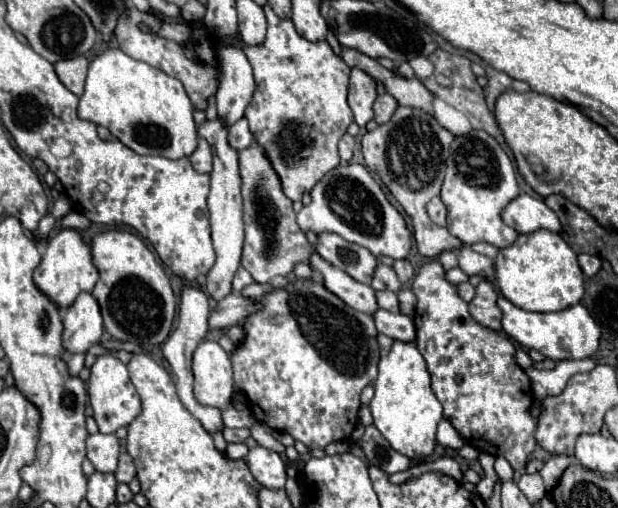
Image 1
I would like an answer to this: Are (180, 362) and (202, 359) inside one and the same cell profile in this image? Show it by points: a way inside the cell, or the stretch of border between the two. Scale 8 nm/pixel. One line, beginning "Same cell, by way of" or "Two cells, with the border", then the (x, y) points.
Two cells, with the border (209, 337), (201, 341), (193, 353), (193, 393), (195, 399), (201, 405), (221, 410)

